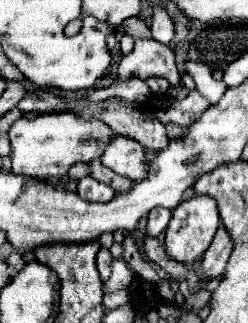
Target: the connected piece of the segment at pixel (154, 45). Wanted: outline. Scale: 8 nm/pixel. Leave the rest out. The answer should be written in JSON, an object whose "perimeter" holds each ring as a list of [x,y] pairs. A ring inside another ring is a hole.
{"perimeter":[[[135,39],[135,49],[121,59],[115,77],[117,81],[129,77],[141,77],[143,81],[149,77],[163,77],[173,85],[181,79],[173,49],[155,39]]]}

